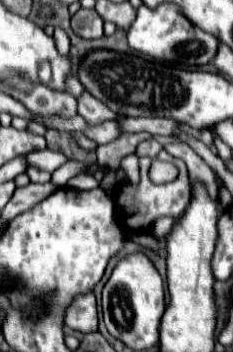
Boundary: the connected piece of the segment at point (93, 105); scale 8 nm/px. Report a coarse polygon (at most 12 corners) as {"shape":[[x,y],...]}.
{"shape":[[87,92],[79,98],[79,114],[89,126],[117,118]]}

